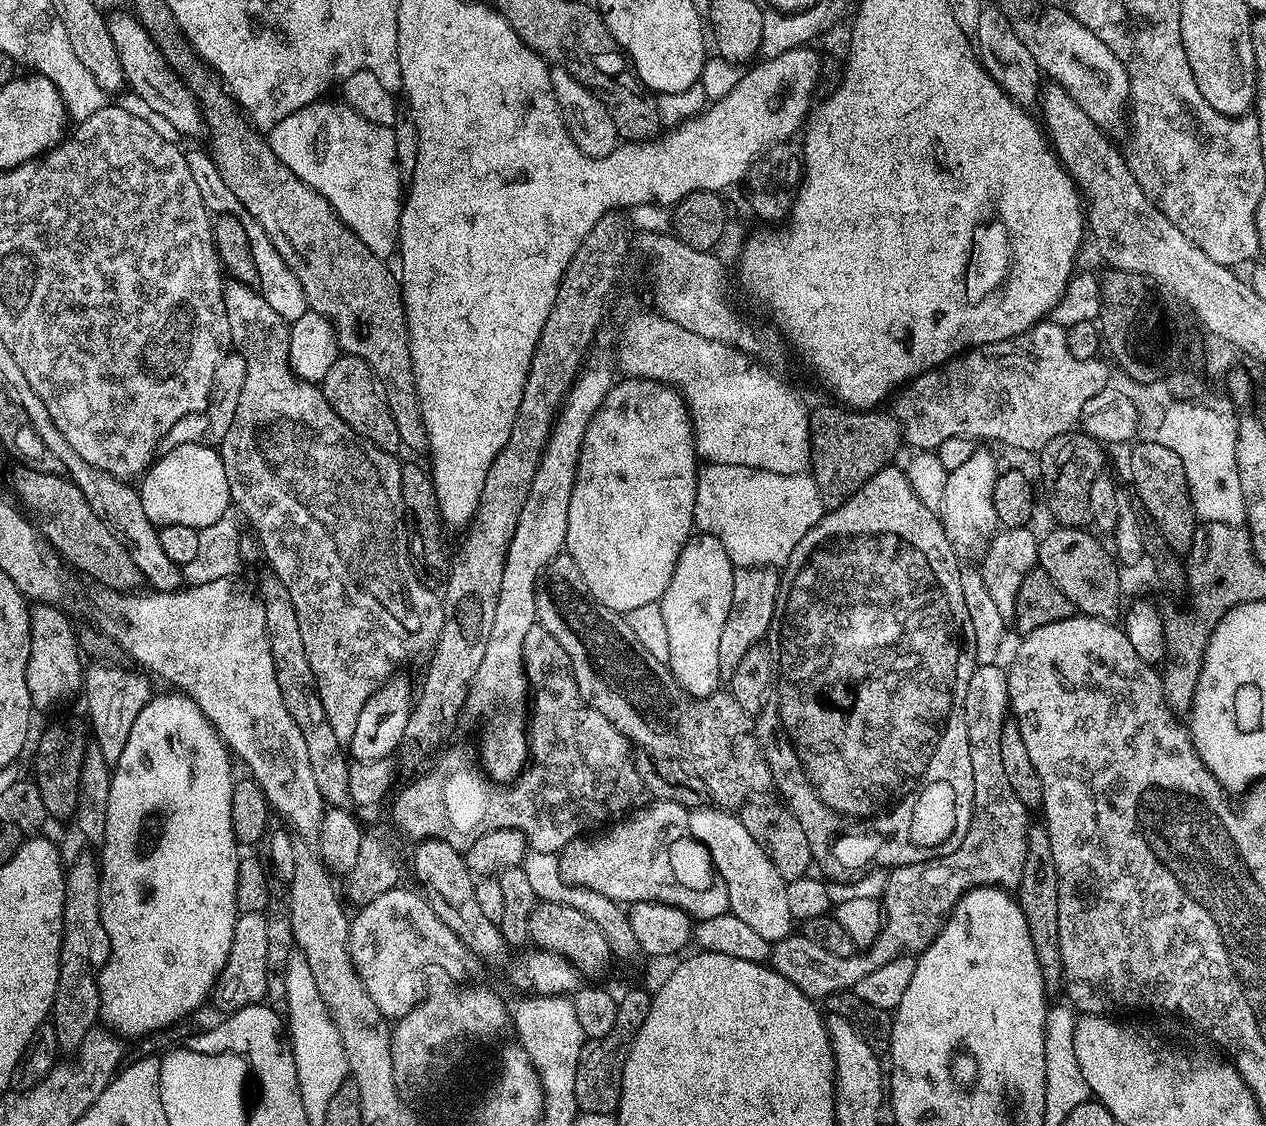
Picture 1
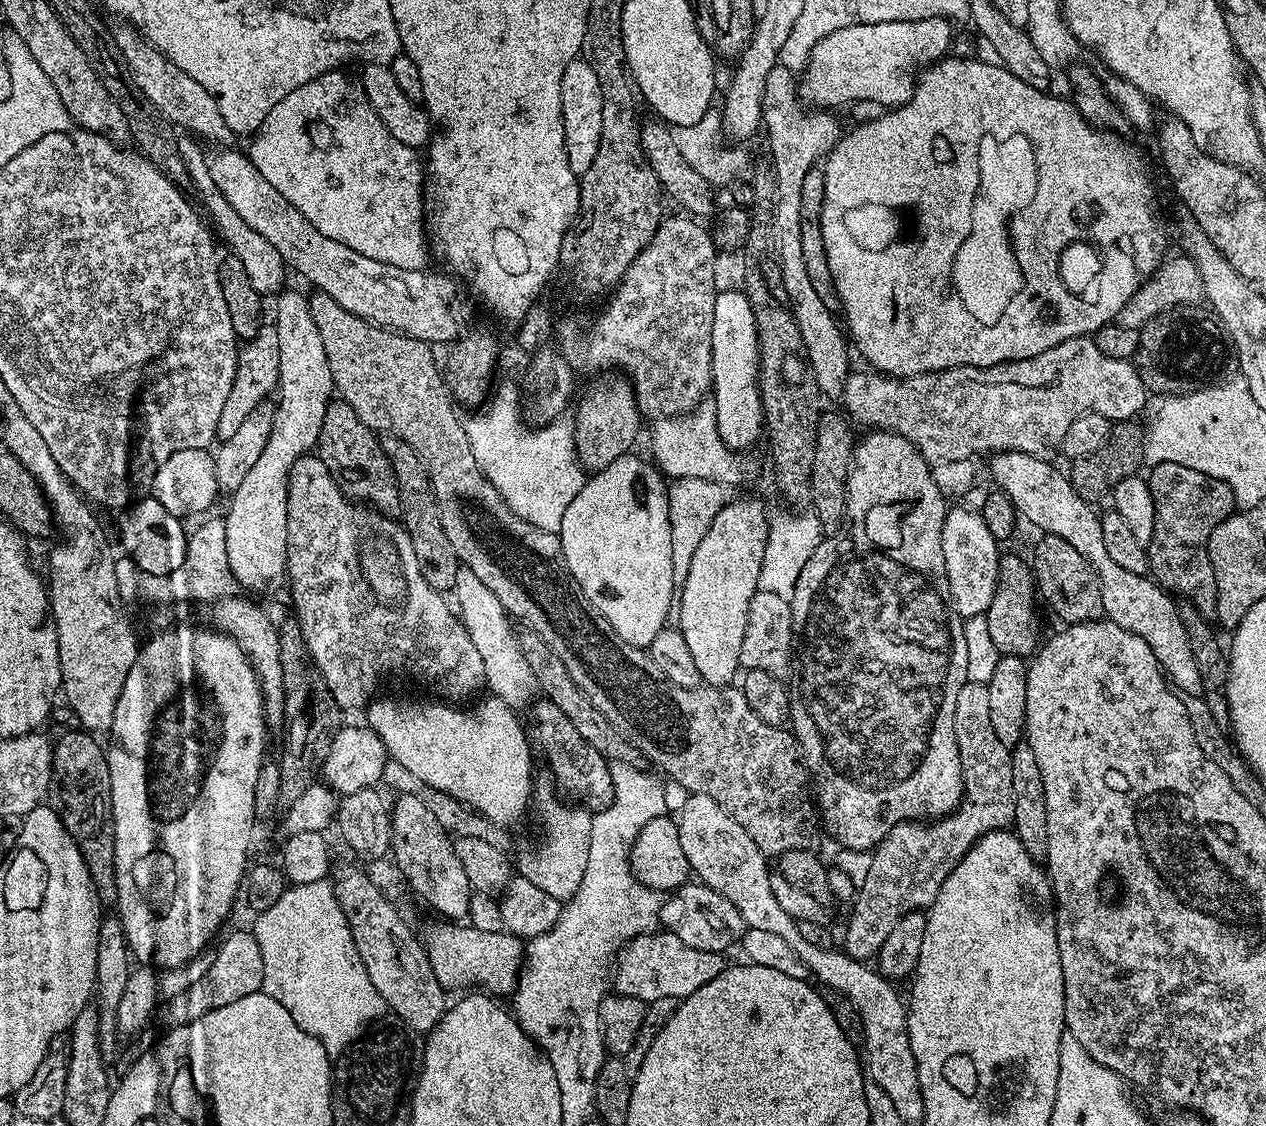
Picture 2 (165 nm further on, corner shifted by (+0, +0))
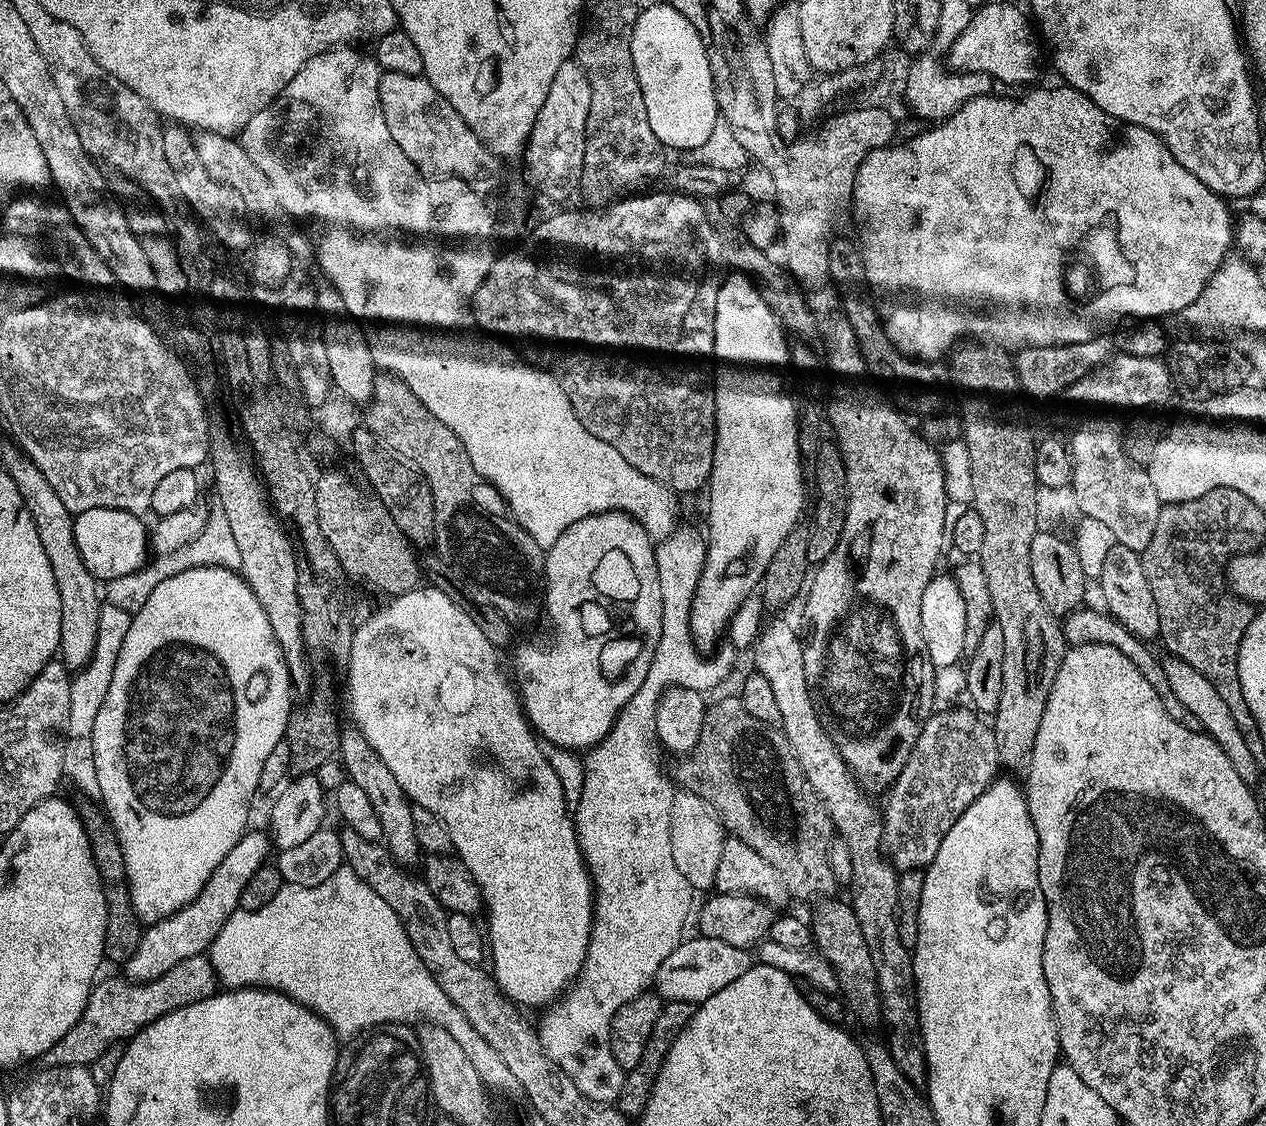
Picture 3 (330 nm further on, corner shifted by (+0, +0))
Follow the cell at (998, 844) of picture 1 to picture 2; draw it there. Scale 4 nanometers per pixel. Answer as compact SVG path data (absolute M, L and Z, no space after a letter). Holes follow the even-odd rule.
M965 683L962 690L958 690L958 698L954 702L954 716L953 716L953 738L956 740L957 754L960 756L960 774L962 782L964 783L964 794L960 798L960 807L956 811L949 814L949 816L942 816L939 820L928 822L909 822L907 824L898 824L895 828L890 830L890 834L886 834L884 841L876 845L874 851L871 853L872 861L868 864L868 869L864 872L864 881L859 881L858 891L855 893L854 899L851 901L852 913L848 916L848 929L844 932L844 945L842 951L850 957L851 960L858 960L861 962L868 962L875 957L879 952L882 942L886 942L886 934L890 934L890 930L894 930L894 926L900 921L901 916L910 914L911 912L918 912L927 910L932 907L934 898L942 890L942 882L946 882L946 878L954 870L954 866L958 866L958 862L966 853L974 847L974 845L986 835L987 832L993 830L1004 830L1011 825L1014 816L1014 798L1011 794L1011 762L1009 760L1009 749L1002 746L1002 742L998 742L998 738L994 738L994 730L990 730L990 710L986 703L986 687L982 684Z

